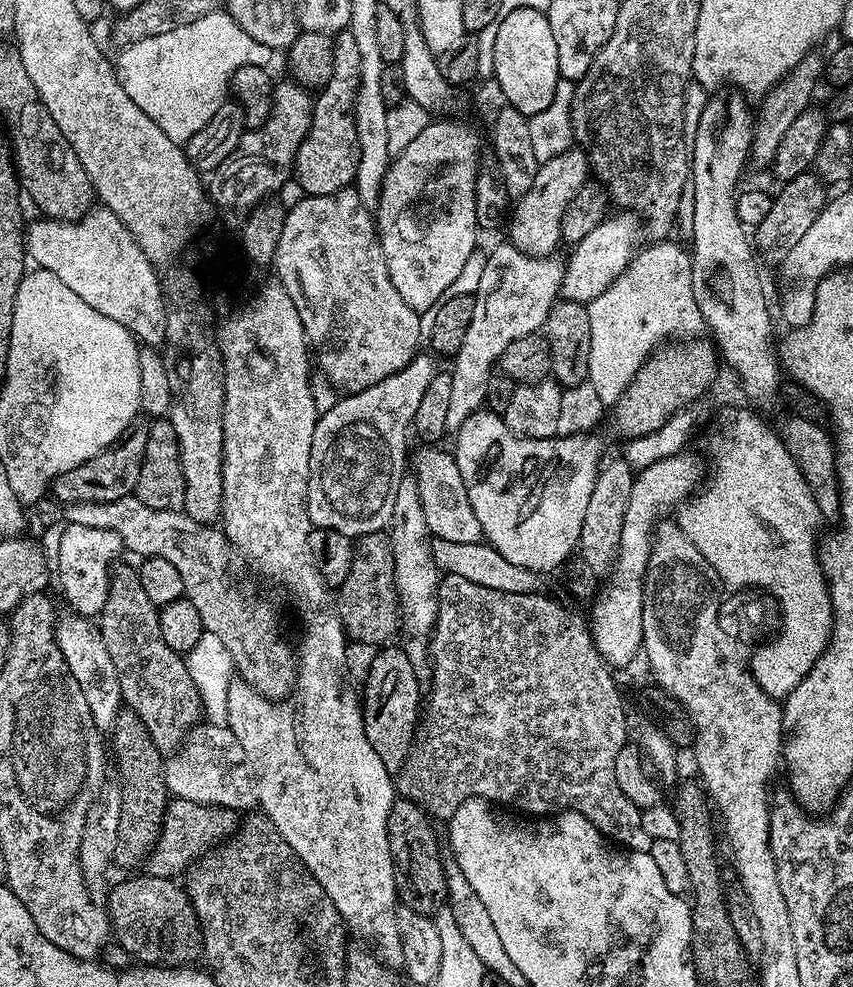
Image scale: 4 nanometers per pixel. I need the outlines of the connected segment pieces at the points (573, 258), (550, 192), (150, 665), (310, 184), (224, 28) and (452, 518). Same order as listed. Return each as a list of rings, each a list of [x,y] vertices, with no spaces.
[[[620,210],[606,216],[597,229],[573,245],[571,249],[573,252],[565,261],[560,287],[561,299],[587,305],[602,294],[603,290],[614,282],[614,278],[618,278],[618,274],[628,268],[639,247],[640,232],[642,236],[642,222],[636,213]]]
[[[571,146],[566,148],[564,152],[558,154],[554,158],[543,161],[538,170],[538,174],[534,174],[534,186],[530,186],[530,190],[526,190],[526,194],[522,194],[515,201],[514,207],[510,212],[510,223],[507,225],[506,232],[509,232],[510,243],[515,248],[520,248],[524,252],[530,252],[534,256],[551,256],[556,250],[554,248],[561,247],[560,227],[562,226],[562,214],[566,210],[566,206],[570,203],[570,198],[574,198],[574,194],[578,194],[578,190],[590,178],[590,165],[588,155],[579,147]]]
[[[118,572],[109,583],[106,606],[102,606],[98,617],[102,642],[106,642],[106,650],[110,650],[110,662],[114,662],[114,670],[118,674],[123,703],[132,708],[134,714],[138,714],[138,718],[142,718],[156,749],[161,754],[171,754],[183,744],[189,732],[201,723],[202,707],[198,690],[185,664],[185,657],[179,652],[170,650],[170,646],[166,646],[166,638],[162,638],[157,605],[152,604],[146,595],[146,590],[142,590],[142,582],[137,573]]]
[[[347,30],[335,33],[334,74],[326,86],[315,93],[312,106],[310,130],[298,146],[294,180],[300,183],[304,196],[325,196],[349,187],[355,181],[358,170],[360,147],[358,146],[358,130],[354,104],[360,85],[362,57],[358,54],[358,46],[354,34]]]
[[[213,14],[206,18],[198,18],[198,22],[190,22],[190,26],[178,26],[178,30],[169,30],[168,33],[158,34],[154,38],[142,38],[142,42],[127,45],[121,52],[124,53],[118,58],[115,57],[114,60],[116,77],[120,80],[120,85],[126,90],[126,94],[130,94],[130,98],[134,98],[134,106],[138,106],[138,110],[142,110],[142,114],[146,114],[146,118],[154,121],[158,130],[162,130],[162,134],[166,134],[166,138],[170,138],[181,146],[187,145],[188,139],[198,130],[202,130],[202,126],[206,126],[210,122],[210,118],[214,118],[214,114],[218,114],[218,110],[229,99],[233,74],[244,64],[246,66],[267,65],[269,63],[268,56],[270,56],[270,50],[266,46],[250,38],[250,35],[238,26],[238,22],[234,22],[227,14]]]
[[[424,446],[417,454],[412,468],[418,482],[418,498],[422,502],[422,510],[426,510],[429,533],[435,539],[448,542],[481,543],[478,517],[470,506],[470,498],[466,498],[466,482],[462,482],[462,473],[458,470],[455,455],[451,451],[443,452],[440,446]]]

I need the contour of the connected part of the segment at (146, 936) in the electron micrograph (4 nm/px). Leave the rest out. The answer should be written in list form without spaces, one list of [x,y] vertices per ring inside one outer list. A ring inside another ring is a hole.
[[[132,874],[129,880],[116,884],[108,896],[106,916],[110,928],[116,931],[116,940],[132,956],[137,956],[144,966],[163,965],[164,948],[176,940],[188,940],[188,932],[196,923],[196,911],[188,901],[187,891],[176,885],[175,879],[167,880],[147,874]]]

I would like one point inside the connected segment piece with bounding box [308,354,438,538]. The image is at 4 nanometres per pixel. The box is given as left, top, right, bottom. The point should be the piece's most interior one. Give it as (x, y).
(352, 488)

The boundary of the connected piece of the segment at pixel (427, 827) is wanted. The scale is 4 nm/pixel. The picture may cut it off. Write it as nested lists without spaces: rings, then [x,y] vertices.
[[[397,798],[388,815],[388,841],[392,855],[392,869],[396,875],[396,894],[403,907],[423,916],[435,917],[448,899],[444,856],[440,852],[442,840],[432,829],[429,813],[415,799]]]

